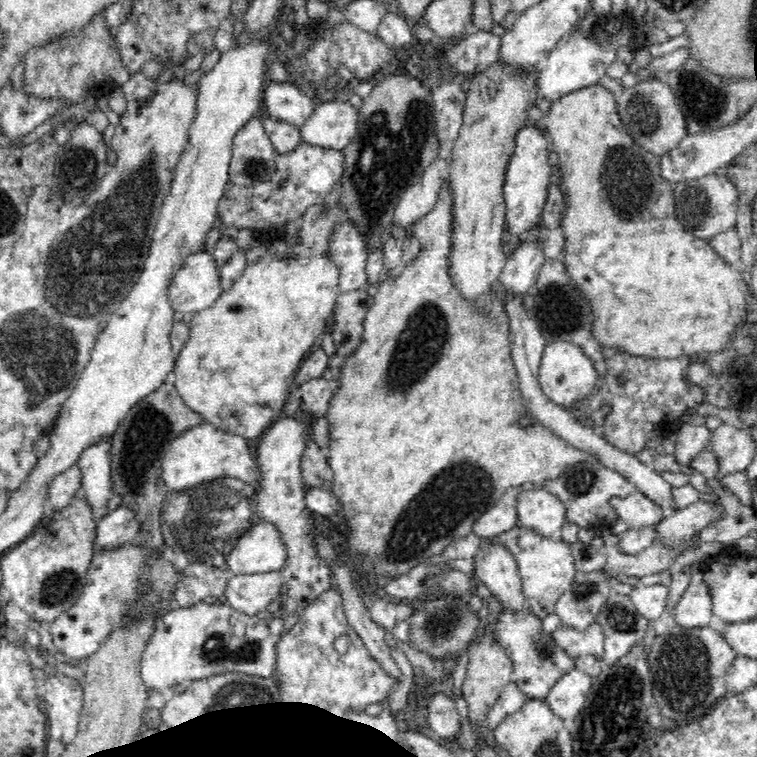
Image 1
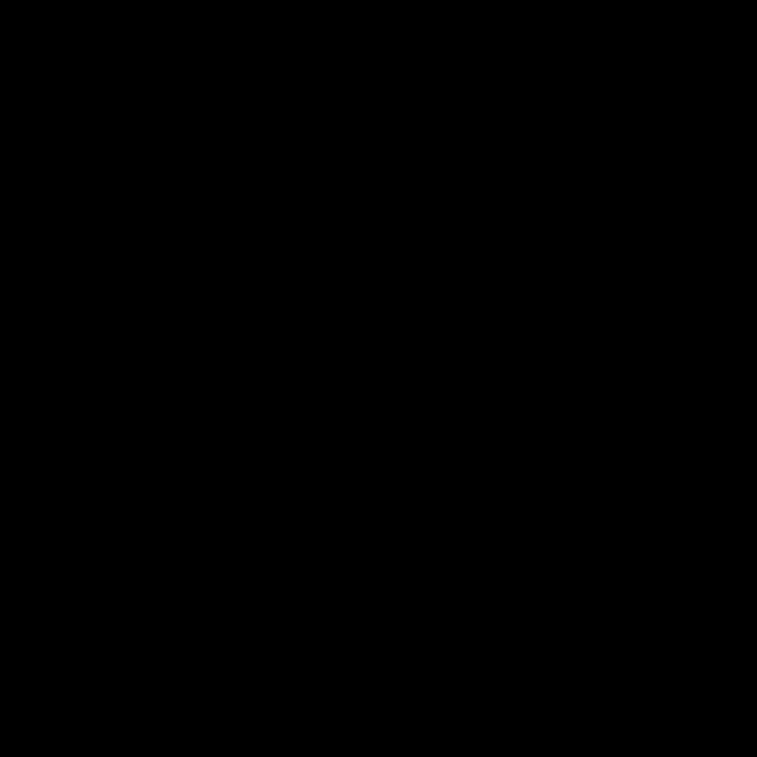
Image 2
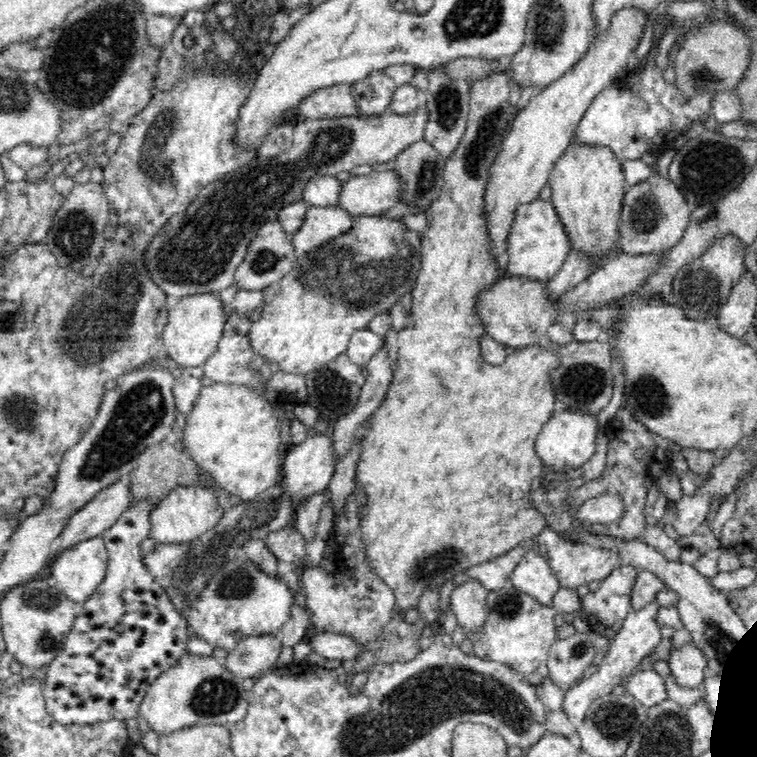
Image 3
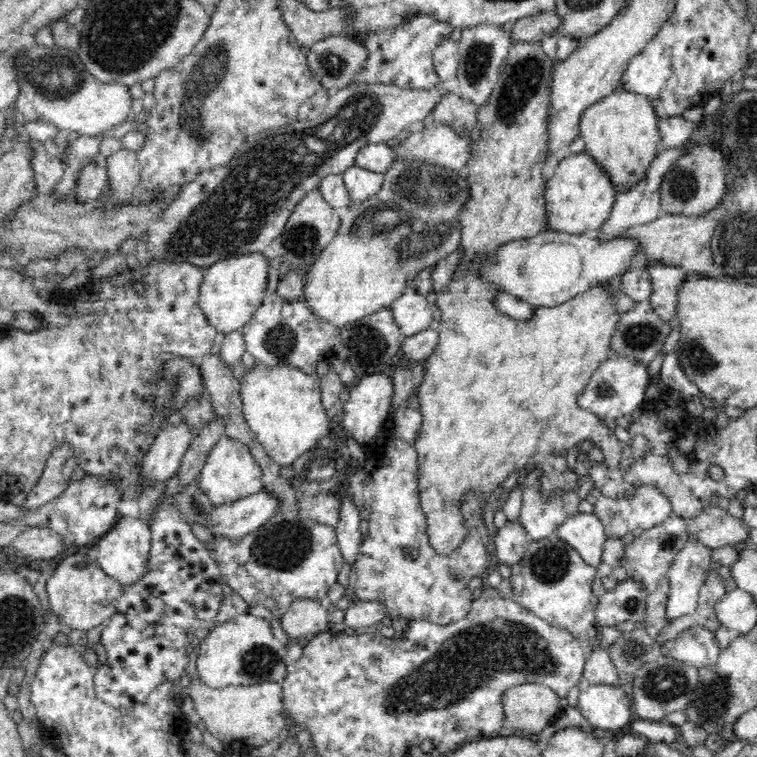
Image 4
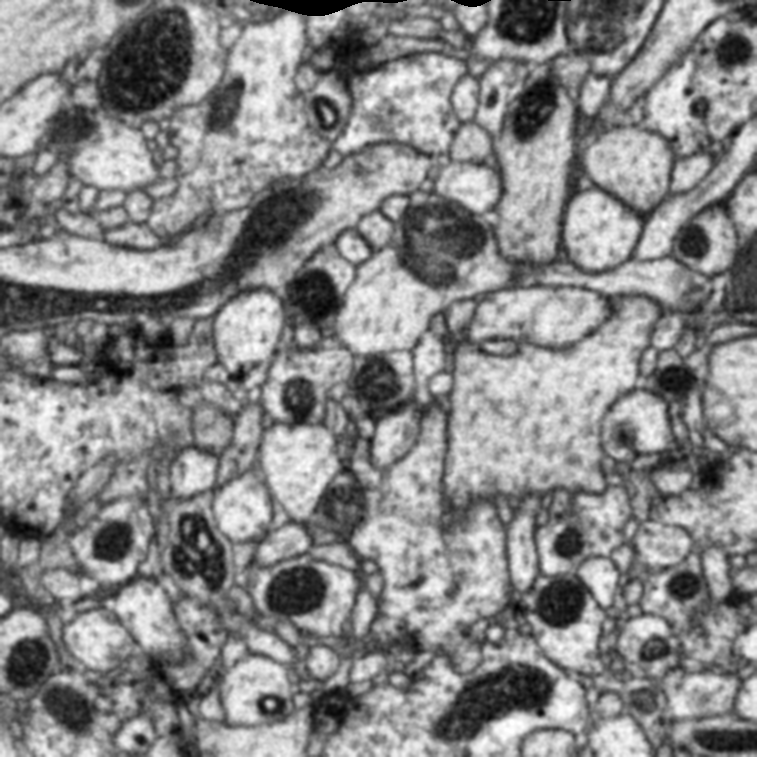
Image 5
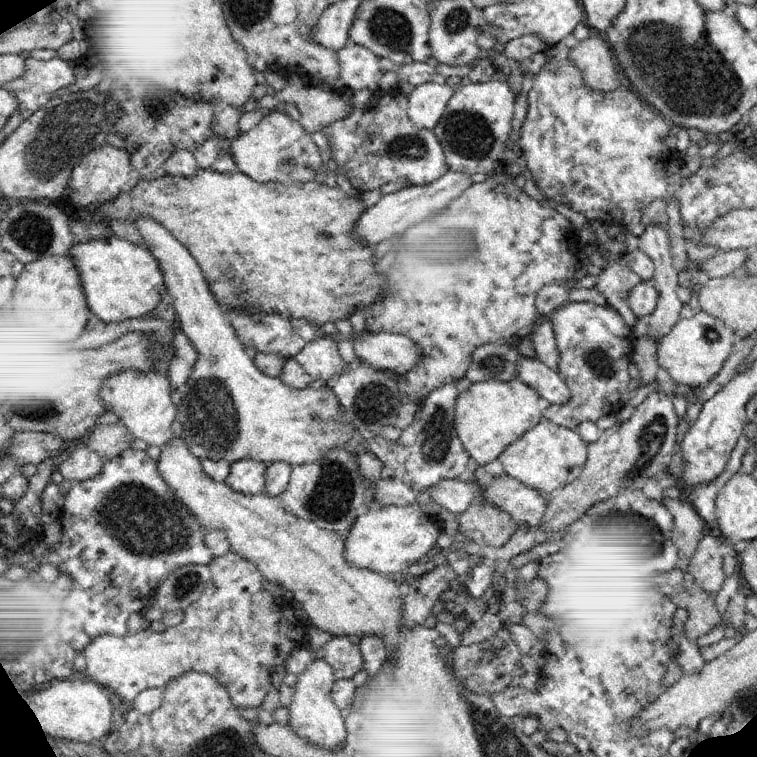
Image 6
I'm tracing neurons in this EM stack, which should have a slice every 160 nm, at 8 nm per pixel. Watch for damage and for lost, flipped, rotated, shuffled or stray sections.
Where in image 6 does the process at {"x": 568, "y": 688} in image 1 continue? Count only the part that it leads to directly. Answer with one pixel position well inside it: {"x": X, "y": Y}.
{"x": 551, "y": 9}

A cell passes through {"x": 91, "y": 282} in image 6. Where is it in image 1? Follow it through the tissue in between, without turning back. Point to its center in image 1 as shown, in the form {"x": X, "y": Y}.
{"x": 528, "y": 186}

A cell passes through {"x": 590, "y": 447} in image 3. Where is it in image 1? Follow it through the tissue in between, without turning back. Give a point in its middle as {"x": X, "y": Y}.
{"x": 567, "y": 374}

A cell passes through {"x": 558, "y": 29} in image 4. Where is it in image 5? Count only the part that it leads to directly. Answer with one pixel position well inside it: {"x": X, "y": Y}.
{"x": 573, "y": 67}

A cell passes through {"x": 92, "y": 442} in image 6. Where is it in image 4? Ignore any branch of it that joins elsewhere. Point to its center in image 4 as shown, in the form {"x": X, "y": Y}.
{"x": 452, "y": 109}

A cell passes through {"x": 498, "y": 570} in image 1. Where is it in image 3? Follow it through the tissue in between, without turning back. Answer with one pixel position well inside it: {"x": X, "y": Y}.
{"x": 470, "y": 601}

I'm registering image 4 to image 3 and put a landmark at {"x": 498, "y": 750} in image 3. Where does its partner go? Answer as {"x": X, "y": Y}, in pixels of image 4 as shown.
{"x": 540, "y": 711}

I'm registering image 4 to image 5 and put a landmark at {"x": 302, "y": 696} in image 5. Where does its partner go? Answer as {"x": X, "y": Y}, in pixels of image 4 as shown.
{"x": 294, "y": 649}

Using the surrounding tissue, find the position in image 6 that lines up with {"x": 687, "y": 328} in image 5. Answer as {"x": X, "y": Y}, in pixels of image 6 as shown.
{"x": 175, "y": 164}

